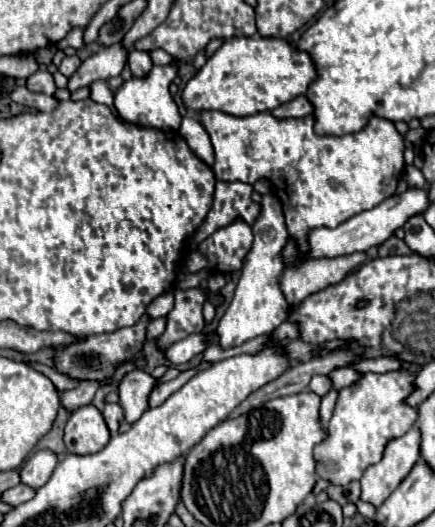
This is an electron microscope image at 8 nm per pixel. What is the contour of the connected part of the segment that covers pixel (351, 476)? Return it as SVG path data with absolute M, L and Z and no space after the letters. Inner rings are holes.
M403 370L385 374L363 374L351 388L339 390L339 398L329 424L325 426L325 440L313 450L317 460L315 472L329 484L345 486L359 480L363 472L383 458L389 440L403 436L415 424L415 408L403 404L407 392L413 388L415 376Z

